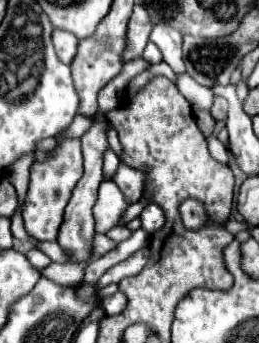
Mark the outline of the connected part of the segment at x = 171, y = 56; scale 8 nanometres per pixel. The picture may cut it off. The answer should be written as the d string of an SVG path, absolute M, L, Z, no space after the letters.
M153 25L151 41L159 47L163 53L163 61L175 71L185 73L185 63L181 55L181 33L179 31L167 31L165 25Z

